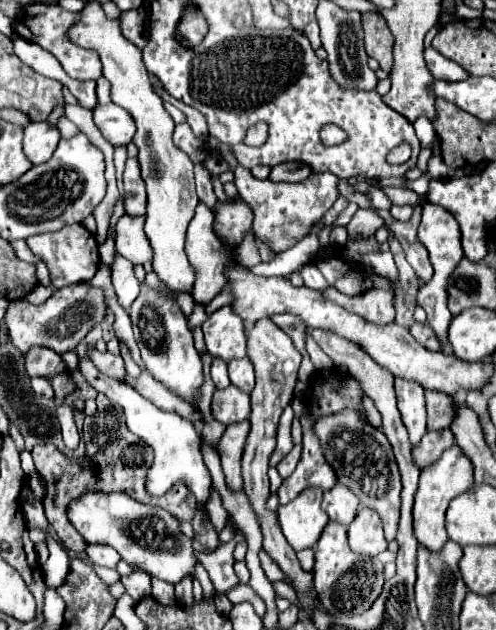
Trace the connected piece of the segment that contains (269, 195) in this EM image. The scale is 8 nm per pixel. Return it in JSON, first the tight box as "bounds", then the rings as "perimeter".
{"bounds":[234,165,338,255],"perimeter":[[[240,165],[234,171],[234,185],[238,187],[238,195],[254,211],[254,233],[276,255],[304,239],[320,215],[332,207],[334,197],[338,197],[336,183],[338,177],[334,177],[334,173],[312,173],[306,181],[300,183],[274,183],[270,179],[256,179],[250,169]]]}

